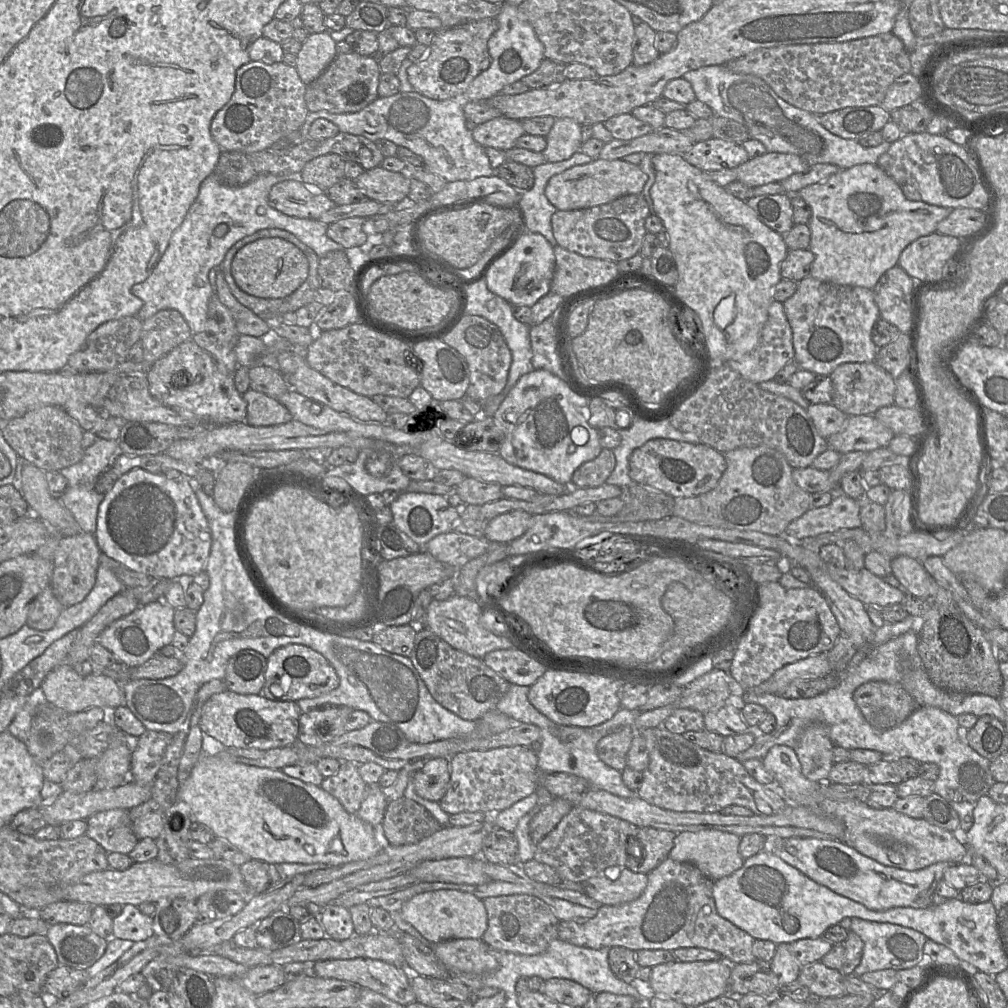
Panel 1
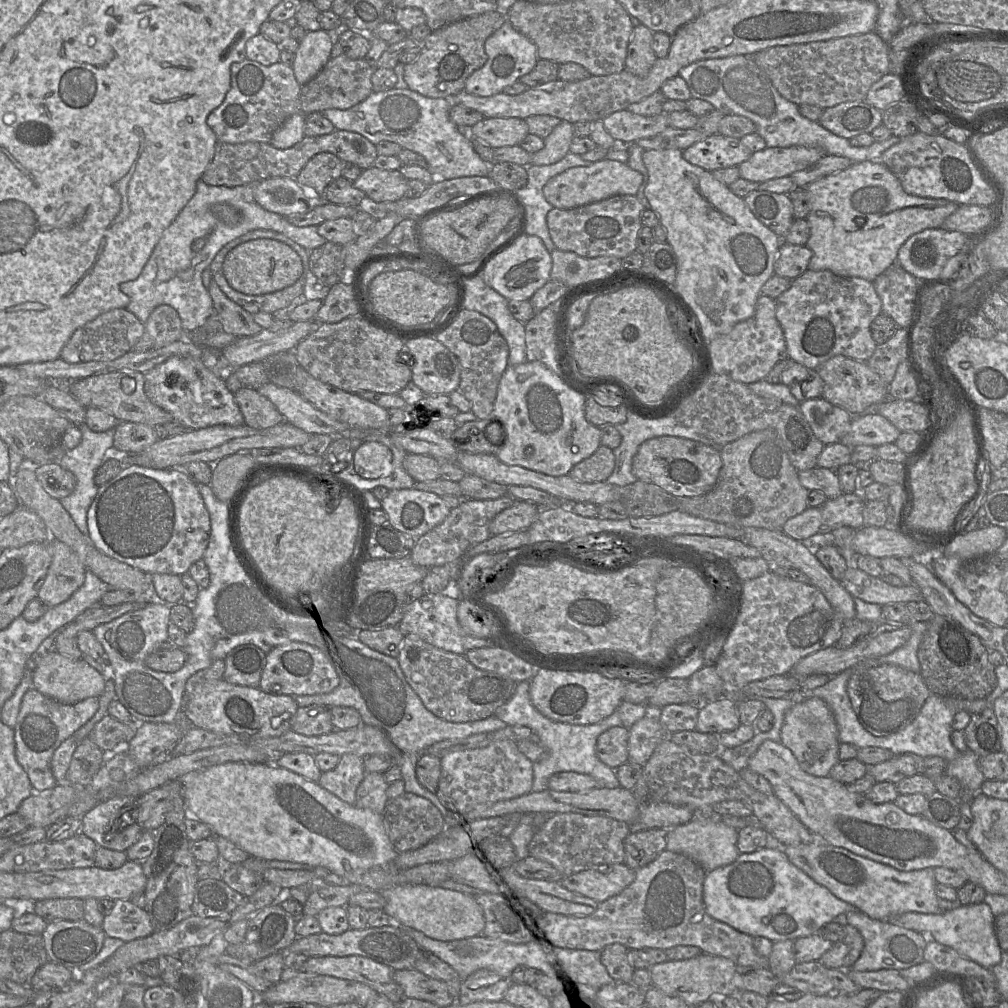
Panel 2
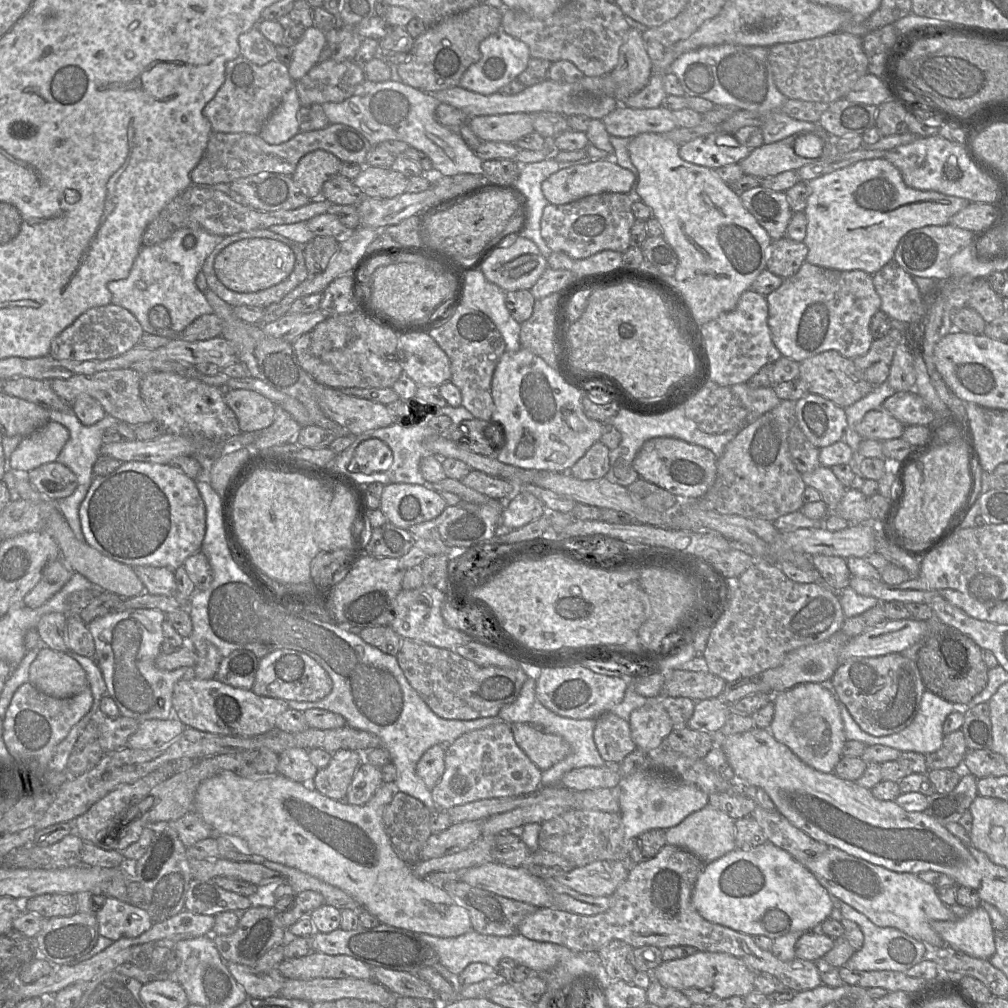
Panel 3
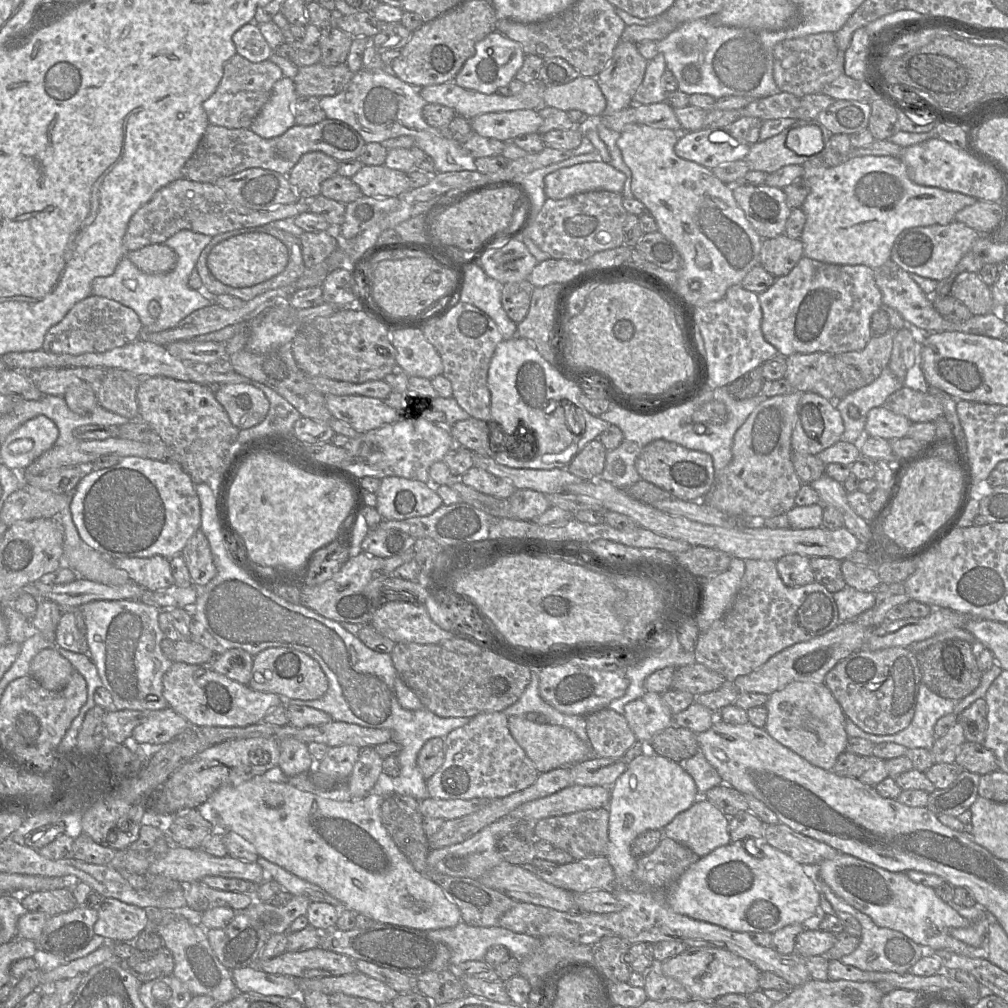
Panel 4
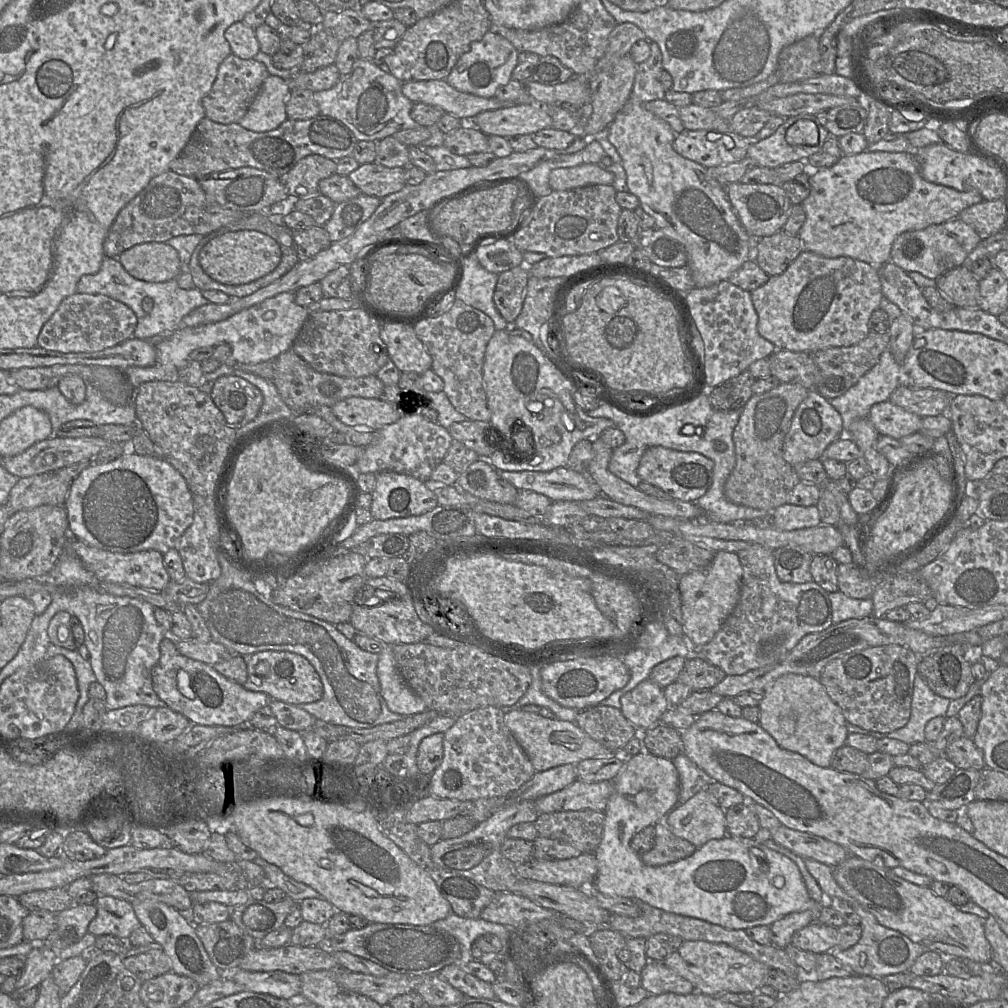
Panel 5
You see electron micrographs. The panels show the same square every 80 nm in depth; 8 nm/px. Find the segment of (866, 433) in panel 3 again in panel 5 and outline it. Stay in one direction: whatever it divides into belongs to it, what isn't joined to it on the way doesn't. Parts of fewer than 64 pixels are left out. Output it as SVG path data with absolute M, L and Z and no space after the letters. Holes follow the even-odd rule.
M887 400L874 404L870 409L868 419L879 435L899 440L918 432L922 417Z

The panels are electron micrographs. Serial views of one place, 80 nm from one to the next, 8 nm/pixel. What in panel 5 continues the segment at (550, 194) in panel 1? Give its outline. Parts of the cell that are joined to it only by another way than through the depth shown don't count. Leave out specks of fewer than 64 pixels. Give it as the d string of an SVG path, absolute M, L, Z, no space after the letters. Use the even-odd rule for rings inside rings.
M580 164L554 169L549 175L549 185L554 191L571 190L589 185L612 185L614 174L598 164Z

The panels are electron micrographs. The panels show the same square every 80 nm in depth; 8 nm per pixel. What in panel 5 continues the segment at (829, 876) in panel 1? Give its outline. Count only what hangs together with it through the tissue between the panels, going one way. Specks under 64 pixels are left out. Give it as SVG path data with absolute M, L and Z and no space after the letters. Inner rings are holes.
M854 855L834 867L833 876L838 885L872 913L881 925L899 931L914 943L960 959L992 962L992 948L985 936L984 920L976 914L962 912L946 897L936 895L930 887L908 882L893 874L891 869Z

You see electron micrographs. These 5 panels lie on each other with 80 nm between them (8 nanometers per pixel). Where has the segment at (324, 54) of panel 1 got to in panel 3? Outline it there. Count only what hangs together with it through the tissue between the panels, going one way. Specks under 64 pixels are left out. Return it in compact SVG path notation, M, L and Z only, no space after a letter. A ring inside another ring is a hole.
M314 26L305 29L302 38L292 49L292 60L288 65L289 74L295 82L319 62L321 51L326 45L325 32Z

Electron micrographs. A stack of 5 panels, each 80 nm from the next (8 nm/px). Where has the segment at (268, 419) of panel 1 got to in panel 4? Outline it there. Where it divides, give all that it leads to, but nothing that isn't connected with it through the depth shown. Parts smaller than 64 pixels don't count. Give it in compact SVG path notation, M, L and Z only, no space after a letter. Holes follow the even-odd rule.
M245 383L220 384L216 400L239 430L254 427L266 418L270 403L257 387Z

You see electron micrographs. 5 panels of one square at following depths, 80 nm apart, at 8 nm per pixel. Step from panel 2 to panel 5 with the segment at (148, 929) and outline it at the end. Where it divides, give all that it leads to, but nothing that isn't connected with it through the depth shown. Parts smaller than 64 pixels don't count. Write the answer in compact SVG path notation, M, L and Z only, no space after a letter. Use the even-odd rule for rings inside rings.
M98 895L95 906L97 915L88 926L88 932L95 936L114 935L127 939L136 928L142 926L133 906L125 900Z

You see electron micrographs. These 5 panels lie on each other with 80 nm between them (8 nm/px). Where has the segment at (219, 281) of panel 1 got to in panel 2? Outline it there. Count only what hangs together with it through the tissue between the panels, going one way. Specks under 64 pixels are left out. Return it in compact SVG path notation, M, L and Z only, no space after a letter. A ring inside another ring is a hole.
M213 279L207 290L225 333L236 337L250 337L262 331L263 328L254 321L253 315L229 299Z

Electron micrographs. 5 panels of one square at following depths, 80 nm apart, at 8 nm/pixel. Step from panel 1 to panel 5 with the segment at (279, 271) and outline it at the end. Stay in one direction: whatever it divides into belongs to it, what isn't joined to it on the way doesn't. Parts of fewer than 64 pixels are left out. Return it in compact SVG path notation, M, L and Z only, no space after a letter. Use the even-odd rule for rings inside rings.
M254 230L230 231L208 241L199 253L203 271L213 280L226 285L255 281L273 271L281 260L279 244L270 236Z

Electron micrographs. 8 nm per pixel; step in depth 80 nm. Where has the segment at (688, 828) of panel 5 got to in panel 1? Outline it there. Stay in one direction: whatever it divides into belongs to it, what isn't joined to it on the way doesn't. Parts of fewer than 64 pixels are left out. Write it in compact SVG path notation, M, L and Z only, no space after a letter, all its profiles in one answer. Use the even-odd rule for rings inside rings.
M719 830L681 832L676 834L669 857L674 861L695 865L707 878L716 881L731 875L742 867L744 859L739 853L740 839L741 837L735 834Z

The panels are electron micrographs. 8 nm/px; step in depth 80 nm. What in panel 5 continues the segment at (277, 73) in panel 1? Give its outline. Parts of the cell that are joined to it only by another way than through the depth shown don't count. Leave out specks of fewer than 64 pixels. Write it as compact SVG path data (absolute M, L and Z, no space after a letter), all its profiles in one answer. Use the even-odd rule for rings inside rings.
M231 53L220 64L212 87L203 98L206 117L221 124L239 123L269 75L263 63L255 59L243 59Z

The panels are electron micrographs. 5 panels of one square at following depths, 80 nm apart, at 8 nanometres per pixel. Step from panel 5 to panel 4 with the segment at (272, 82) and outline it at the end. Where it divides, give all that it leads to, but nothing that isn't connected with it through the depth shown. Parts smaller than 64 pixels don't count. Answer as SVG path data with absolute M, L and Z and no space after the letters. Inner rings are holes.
M283 76L273 86L267 103L250 126L250 130L263 138L282 135L295 125L293 104L297 97L292 79Z

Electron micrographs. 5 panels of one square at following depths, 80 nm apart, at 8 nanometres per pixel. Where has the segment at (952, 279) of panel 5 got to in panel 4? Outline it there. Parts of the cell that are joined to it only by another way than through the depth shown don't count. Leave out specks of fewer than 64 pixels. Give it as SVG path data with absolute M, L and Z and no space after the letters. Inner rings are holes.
M960 273L953 281L950 295L963 303L973 315L994 312L990 287L982 281L978 273Z

